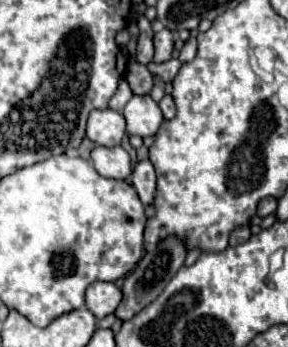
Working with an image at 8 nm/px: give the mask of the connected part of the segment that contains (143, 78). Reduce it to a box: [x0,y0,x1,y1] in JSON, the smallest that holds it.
[126,63,154,95]

